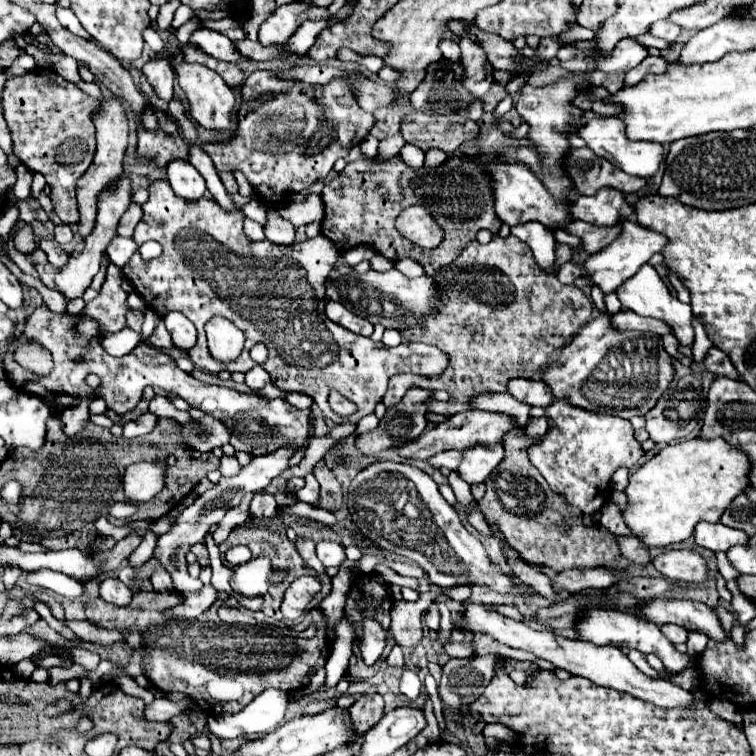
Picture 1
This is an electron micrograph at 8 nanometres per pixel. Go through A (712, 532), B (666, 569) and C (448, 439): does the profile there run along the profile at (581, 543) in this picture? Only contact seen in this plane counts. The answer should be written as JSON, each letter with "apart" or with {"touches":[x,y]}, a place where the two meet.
{"A":"apart","B":"apart","C":{"touches":[508,433]}}

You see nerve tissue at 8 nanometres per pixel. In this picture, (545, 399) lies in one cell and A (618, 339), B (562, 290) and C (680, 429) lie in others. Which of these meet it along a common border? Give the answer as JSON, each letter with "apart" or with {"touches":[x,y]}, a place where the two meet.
{"A":{"touches":[547,387]},"B":{"touches":[519,377]},"C":"apart"}

